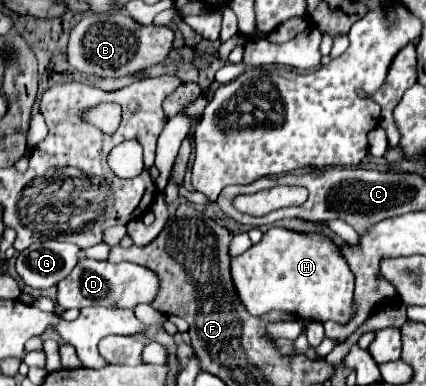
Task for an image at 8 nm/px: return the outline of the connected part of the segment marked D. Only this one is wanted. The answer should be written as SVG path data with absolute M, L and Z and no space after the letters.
M81 259L77 267L57 285L57 305L61 309L71 307L87 307L87 305L103 305L103 307L121 307L135 309L139 303L151 305L159 293L159 277L141 265L135 263L109 263L109 261L93 261Z

